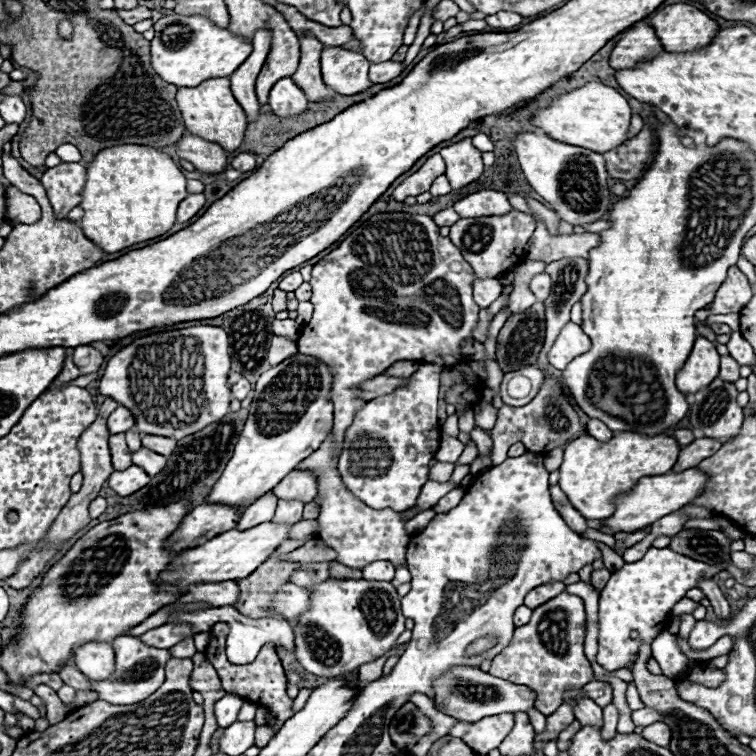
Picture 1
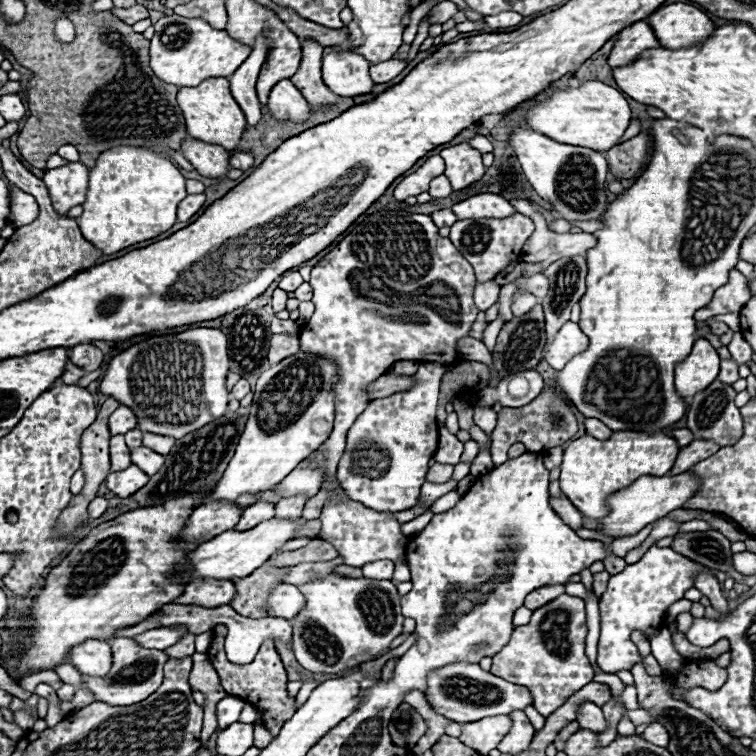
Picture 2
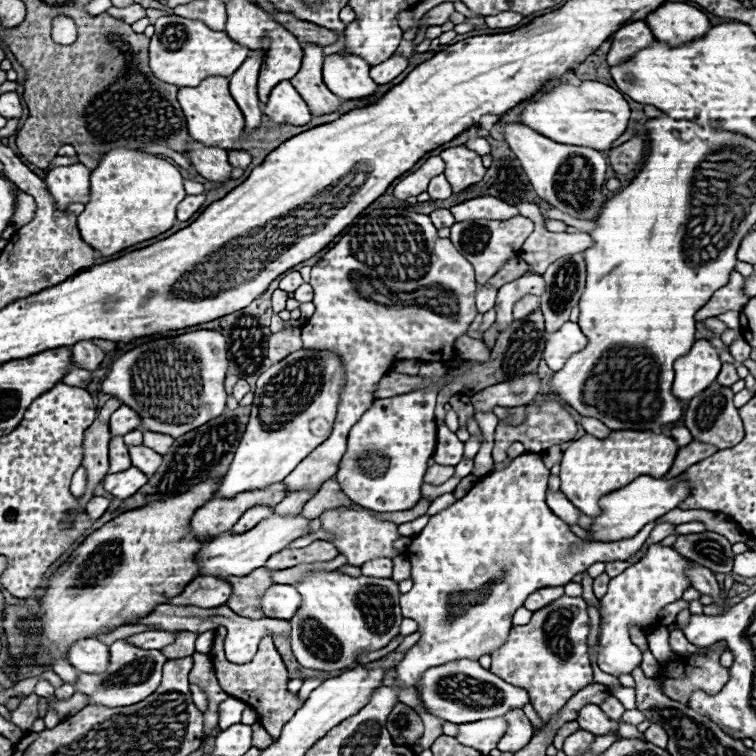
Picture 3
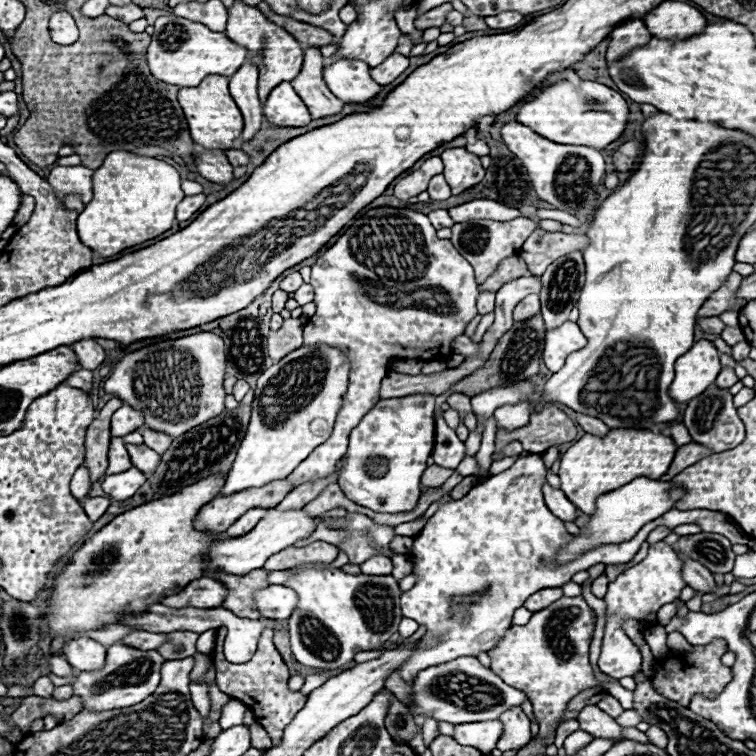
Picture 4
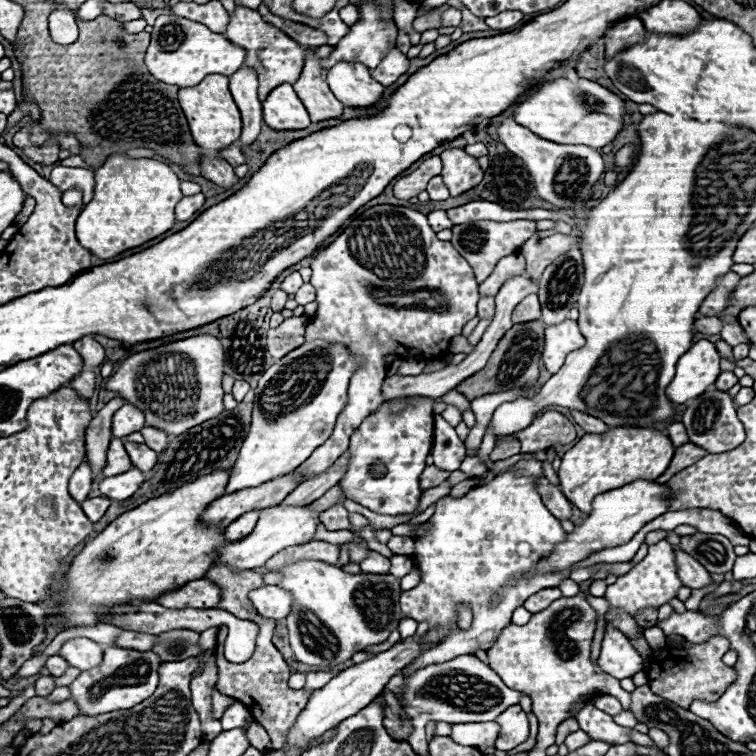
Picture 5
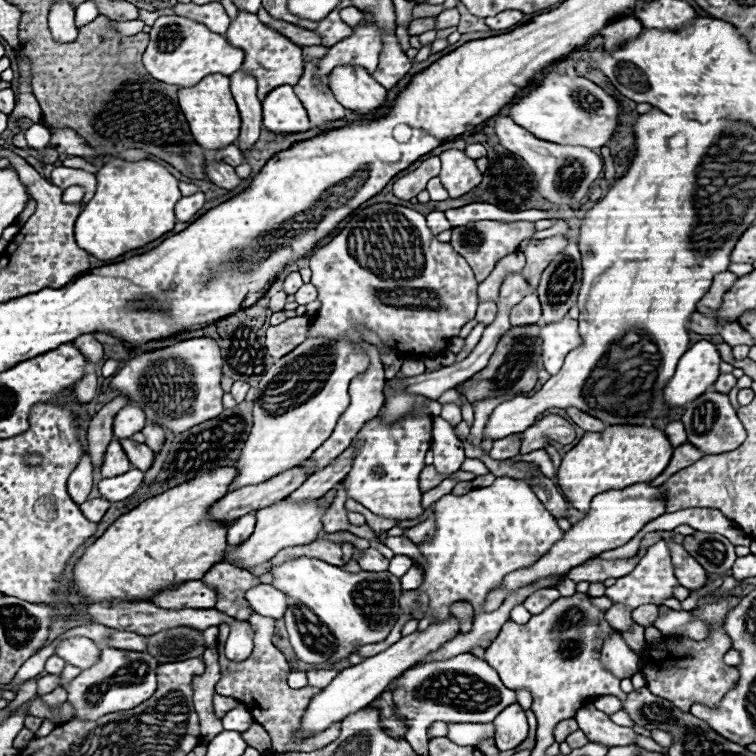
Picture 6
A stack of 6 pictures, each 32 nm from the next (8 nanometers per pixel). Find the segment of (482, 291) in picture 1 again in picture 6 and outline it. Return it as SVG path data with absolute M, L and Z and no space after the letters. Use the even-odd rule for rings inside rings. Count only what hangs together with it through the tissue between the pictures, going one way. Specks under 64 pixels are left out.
M482 302L482 304L478 304L478 314L476 314L478 322L482 322L482 324L488 326L494 318L496 318L496 304L494 302Z

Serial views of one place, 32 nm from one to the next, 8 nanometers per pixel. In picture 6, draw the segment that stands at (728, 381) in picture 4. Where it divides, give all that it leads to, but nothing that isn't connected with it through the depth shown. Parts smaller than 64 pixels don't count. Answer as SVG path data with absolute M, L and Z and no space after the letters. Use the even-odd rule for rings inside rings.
M722 374L714 384L714 388L720 390L720 394L728 394L734 386L736 386L736 378L732 374Z

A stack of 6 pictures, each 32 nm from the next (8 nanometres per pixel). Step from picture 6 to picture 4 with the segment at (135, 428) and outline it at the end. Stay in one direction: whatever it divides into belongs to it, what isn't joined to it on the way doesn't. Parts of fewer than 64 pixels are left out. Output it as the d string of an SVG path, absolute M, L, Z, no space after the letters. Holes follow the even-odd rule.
M124 404L112 414L112 436L126 436L130 432L136 432L144 426L144 416L140 410L134 410L132 406Z

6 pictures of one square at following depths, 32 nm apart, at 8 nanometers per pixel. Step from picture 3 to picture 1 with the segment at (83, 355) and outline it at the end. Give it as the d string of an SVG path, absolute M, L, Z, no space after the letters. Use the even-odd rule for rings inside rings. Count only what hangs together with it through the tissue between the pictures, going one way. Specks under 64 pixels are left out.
M84 344L84 346L74 348L72 360L82 370L82 374L92 374L92 372L98 372L104 358L96 348L92 348L90 344Z

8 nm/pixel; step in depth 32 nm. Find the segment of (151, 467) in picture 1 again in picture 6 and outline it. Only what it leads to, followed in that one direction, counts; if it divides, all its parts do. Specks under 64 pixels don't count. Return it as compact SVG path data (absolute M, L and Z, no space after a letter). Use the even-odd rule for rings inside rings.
M124 438L120 440L124 452L128 454L130 462L132 462L132 468L140 468L140 470L148 470L152 466L152 460L154 460L154 452L146 446L146 444L138 444L130 438Z

